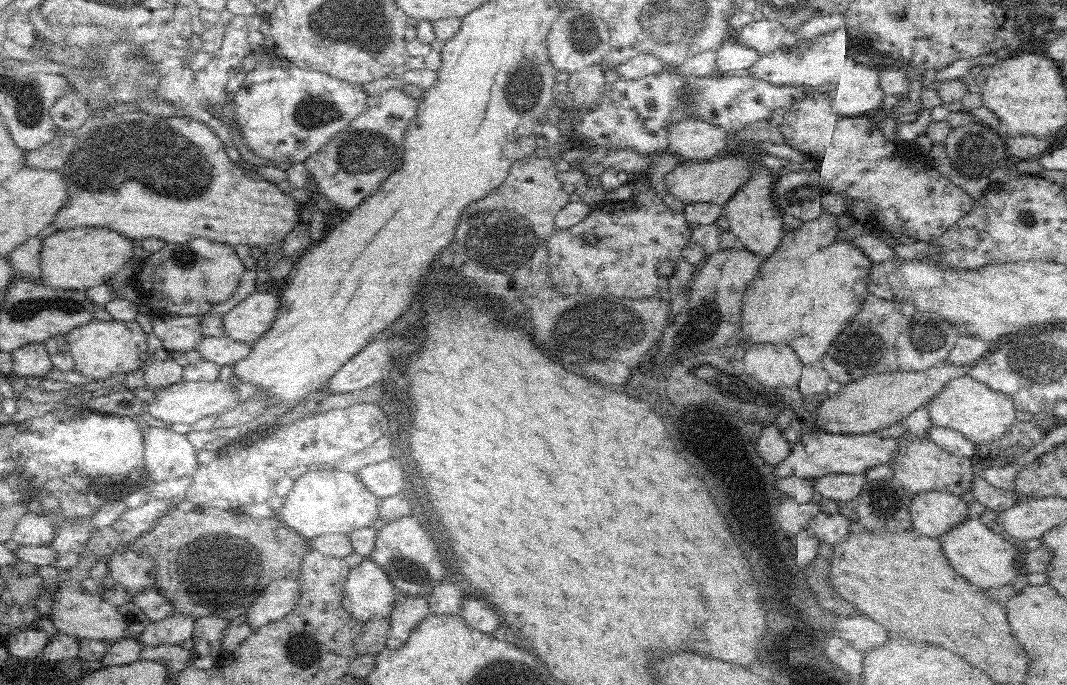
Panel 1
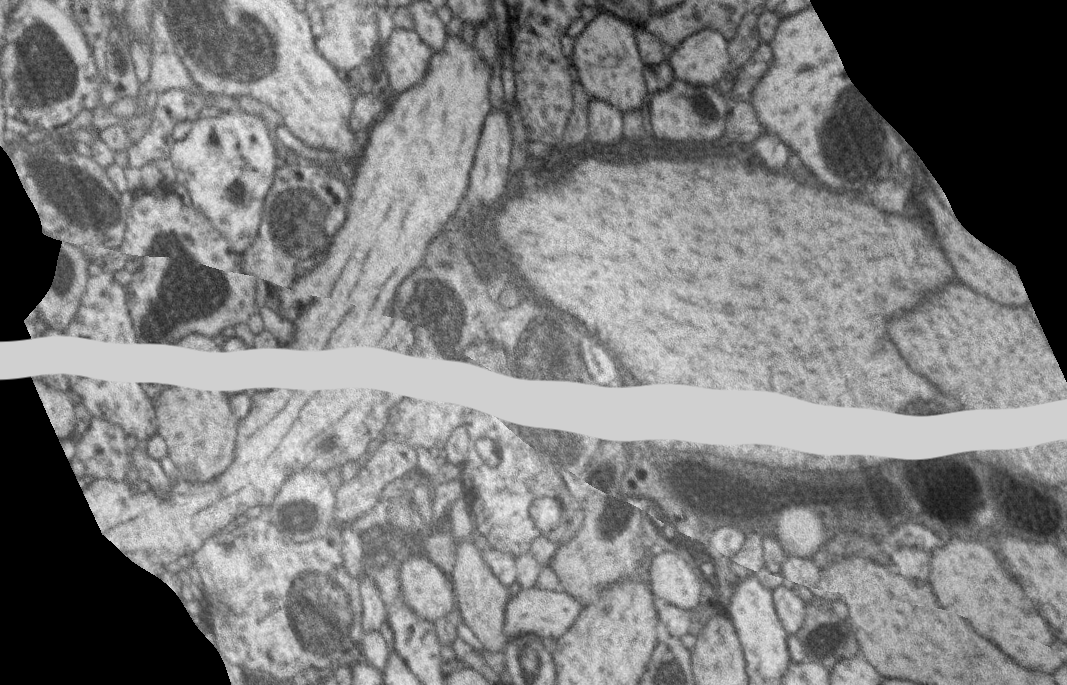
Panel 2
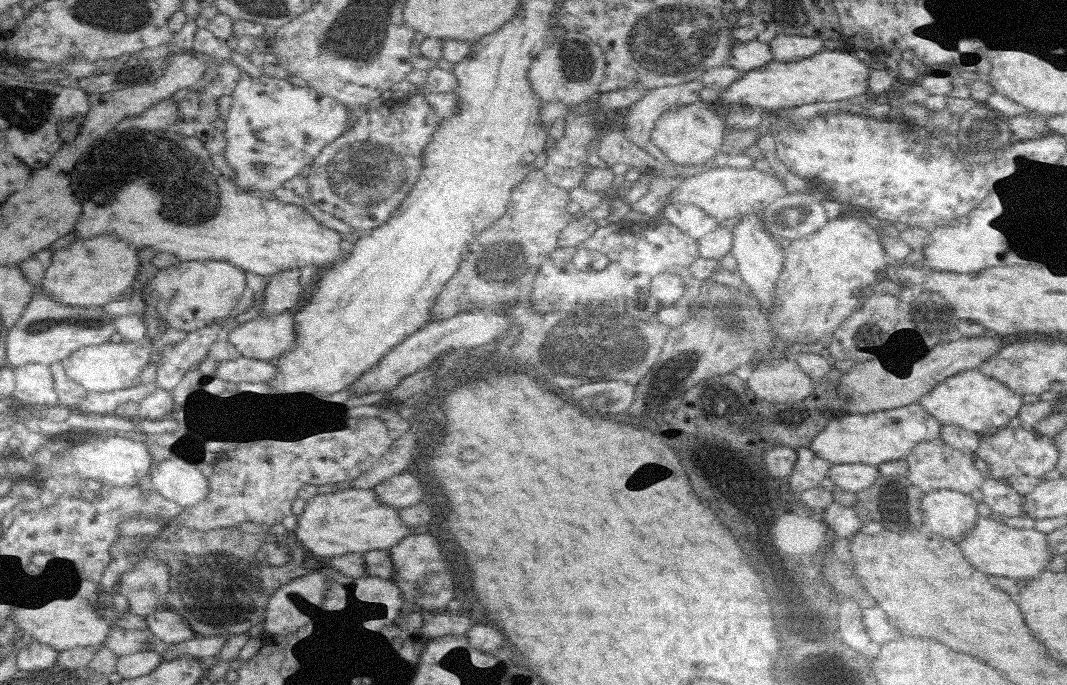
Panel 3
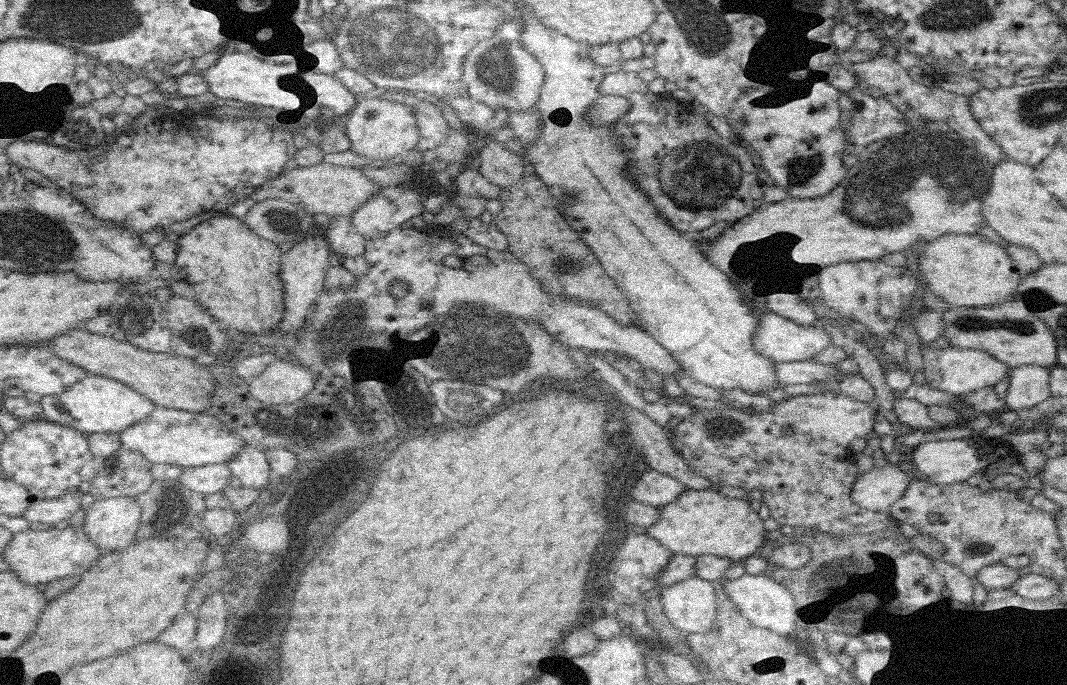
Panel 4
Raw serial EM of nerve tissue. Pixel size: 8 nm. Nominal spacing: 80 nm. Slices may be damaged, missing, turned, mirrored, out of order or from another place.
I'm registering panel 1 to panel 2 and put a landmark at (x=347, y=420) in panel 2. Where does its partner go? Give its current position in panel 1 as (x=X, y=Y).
(x=509, y=123)

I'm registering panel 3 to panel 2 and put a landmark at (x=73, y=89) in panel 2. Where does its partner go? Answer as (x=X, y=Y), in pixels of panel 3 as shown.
(x=147, y=18)

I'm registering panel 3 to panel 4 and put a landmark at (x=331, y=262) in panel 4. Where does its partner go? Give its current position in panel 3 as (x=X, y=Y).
(x=735, y=262)

